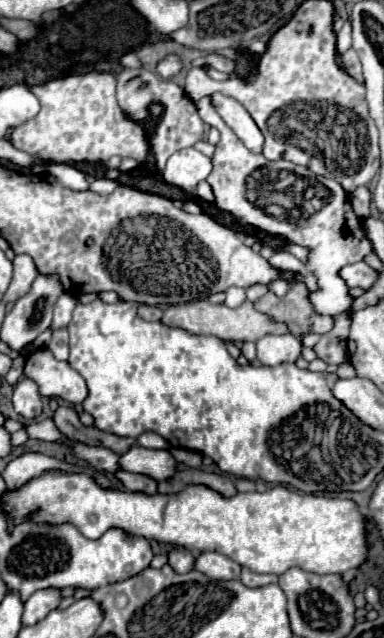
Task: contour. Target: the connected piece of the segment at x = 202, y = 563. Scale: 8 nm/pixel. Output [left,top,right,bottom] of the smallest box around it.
[194,551,242,579]

